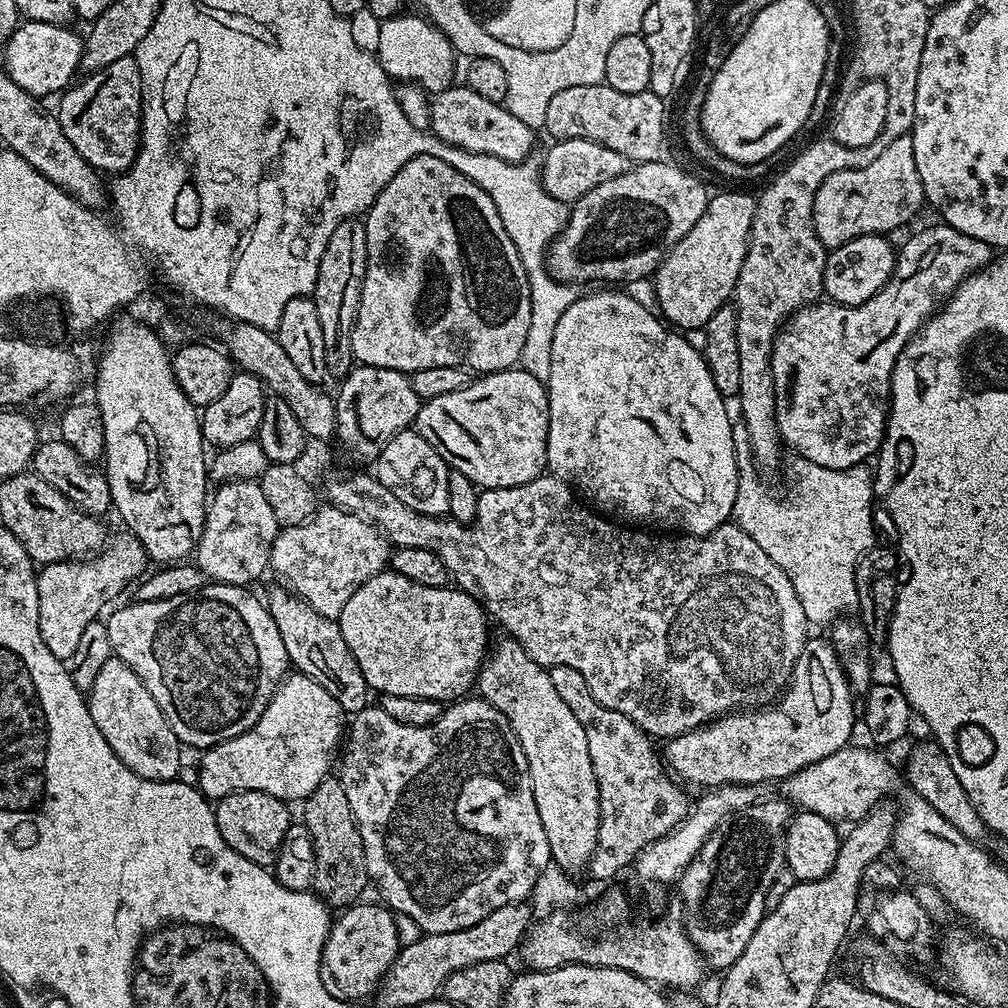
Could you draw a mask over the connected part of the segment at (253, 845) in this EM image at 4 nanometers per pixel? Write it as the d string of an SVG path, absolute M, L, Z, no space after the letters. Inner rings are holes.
M258 790L235 792L215 801L214 826L222 838L226 838L229 850L242 854L254 866L271 869L275 865L280 847L284 844L286 832L294 816L288 813L289 805L270 794L262 794Z

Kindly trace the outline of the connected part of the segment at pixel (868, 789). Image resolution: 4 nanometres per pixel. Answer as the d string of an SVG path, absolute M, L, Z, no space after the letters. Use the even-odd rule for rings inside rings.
M849 746L806 766L800 772L790 774L779 781L779 795L789 804L833 822L860 820L872 808L877 807L883 801L880 799L896 784L896 772L892 769L891 762L886 757L871 752L876 750L868 748Z

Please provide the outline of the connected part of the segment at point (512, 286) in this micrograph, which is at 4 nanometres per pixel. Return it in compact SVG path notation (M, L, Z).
M422 154L418 158L410 158L394 178L378 194L362 223L366 230L366 274L364 285L360 291L360 305L352 331L352 349L357 365L369 364L379 368L398 370L411 374L418 370L426 370L430 366L454 366L466 368L476 374L501 372L517 363L522 354L522 342L526 342L526 330L530 330L530 286L528 275L522 266L522 258L518 258L518 250L514 250L514 242L510 242L510 234L506 234L506 226L502 226L502 218L498 218L498 210L494 210L494 202L474 181L466 178L454 166L442 162L440 156Z

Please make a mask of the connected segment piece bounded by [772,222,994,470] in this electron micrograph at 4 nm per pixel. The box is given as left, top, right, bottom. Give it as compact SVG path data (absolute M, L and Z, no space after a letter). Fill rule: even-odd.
M936 222L933 228L924 228L921 232L916 232L904 245L899 245L896 254L896 265L892 271L892 277L866 302L858 306L847 308L845 304L833 304L831 302L817 302L808 304L798 311L788 320L788 323L780 329L776 336L776 341L772 347L772 385L776 395L776 425L780 431L780 439L785 445L788 444L796 451L795 455L802 460L809 460L818 466L826 466L830 470L842 470L852 468L855 464L864 464L875 454L881 451L884 443L884 430L888 427L888 405L890 403L890 393L892 391L892 371L896 365L898 354L908 345L908 341L920 331L920 327L927 322L928 317L933 315L947 301L948 297L956 291L967 276L972 276L979 272L981 268L992 263L994 259L994 249L991 244L978 242L978 238L970 238L970 234L962 234L954 230L950 225L943 222Z

